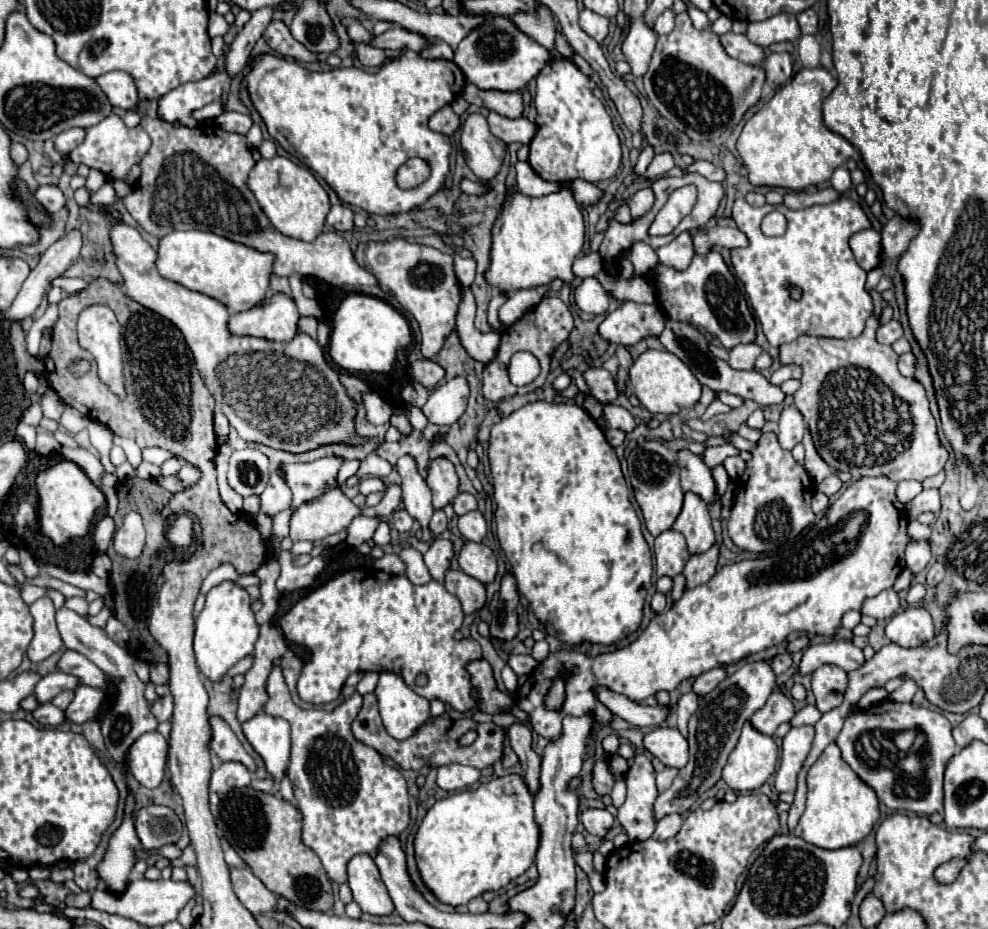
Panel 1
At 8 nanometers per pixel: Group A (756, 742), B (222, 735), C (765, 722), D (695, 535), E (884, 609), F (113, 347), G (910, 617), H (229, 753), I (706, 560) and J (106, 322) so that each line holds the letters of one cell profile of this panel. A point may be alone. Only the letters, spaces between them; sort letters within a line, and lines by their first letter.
A
B H
C
D
E
F J
G
I

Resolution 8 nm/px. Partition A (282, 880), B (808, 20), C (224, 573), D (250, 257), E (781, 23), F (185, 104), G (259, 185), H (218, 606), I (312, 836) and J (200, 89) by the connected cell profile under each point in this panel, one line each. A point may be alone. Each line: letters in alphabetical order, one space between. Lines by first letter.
A
B
C
D
E
F J
G
H
I

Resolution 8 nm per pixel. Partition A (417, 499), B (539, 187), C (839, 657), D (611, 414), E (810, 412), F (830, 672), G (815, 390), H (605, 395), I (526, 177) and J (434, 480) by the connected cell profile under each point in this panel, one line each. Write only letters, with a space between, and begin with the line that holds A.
A
B I
C
D
E G
F
H
J

